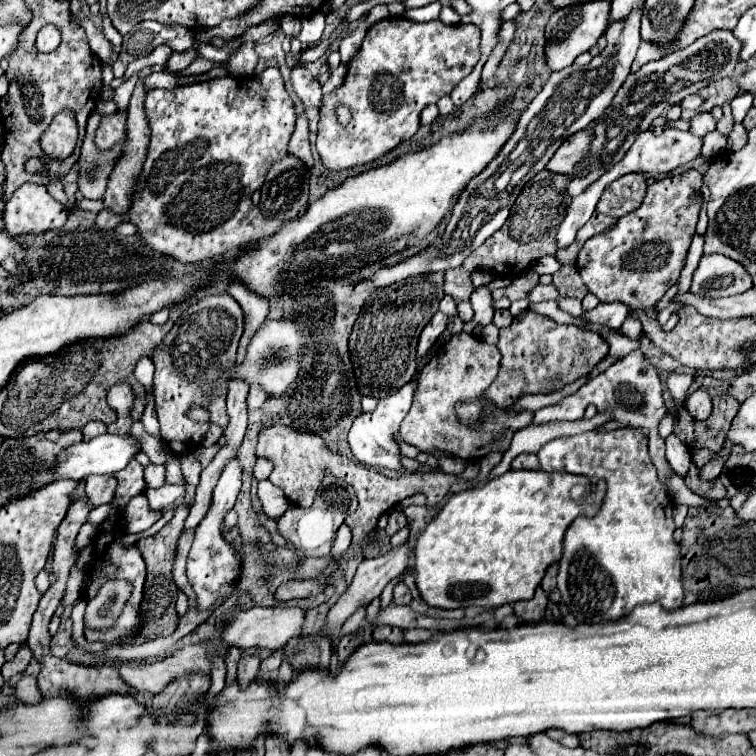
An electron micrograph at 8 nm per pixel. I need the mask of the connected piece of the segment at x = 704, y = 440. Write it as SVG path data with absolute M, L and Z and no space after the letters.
M720 394L714 398L714 408L708 420L696 422L696 448L708 448L710 452L720 452L726 440L732 418L736 416L740 404L728 396Z

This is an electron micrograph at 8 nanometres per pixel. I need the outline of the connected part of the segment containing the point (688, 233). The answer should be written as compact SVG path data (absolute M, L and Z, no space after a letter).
M698 170L656 180L638 210L622 216L610 230L586 240L576 258L576 270L600 302L620 300L632 304L630 308L654 308L664 292L676 284L696 232L702 206L700 186L702 174Z

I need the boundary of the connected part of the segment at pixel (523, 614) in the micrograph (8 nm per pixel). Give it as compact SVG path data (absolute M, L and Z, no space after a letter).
M536 588L536 594L532 600L524 600L524 602L516 602L514 604L514 614L522 620L522 622L540 622L544 616L544 610L548 606L548 598L542 592L542 588Z

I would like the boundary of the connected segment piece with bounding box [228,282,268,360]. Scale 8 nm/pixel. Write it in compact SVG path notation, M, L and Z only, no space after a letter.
M230 282L228 284L228 294L242 306L244 310L244 336L240 340L240 348L238 348L238 358L242 360L244 356L244 348L254 332L254 328L258 328L258 324L262 324L262 320L268 316L268 300L254 294L254 292L248 292L242 284L238 282Z

